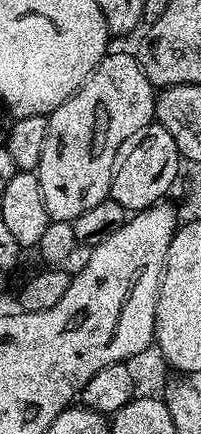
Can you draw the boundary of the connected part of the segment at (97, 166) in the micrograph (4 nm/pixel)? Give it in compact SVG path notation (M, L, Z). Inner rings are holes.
M111 51L109 54L103 56L101 62L94 67L94 71L87 76L84 83L58 109L49 113L48 138L44 142L44 154L40 154L40 162L36 171L38 181L40 182L40 190L44 194L44 206L48 210L51 220L69 220L73 222L77 216L84 214L84 210L92 210L92 206L96 206L100 202L107 200L110 195L110 179L114 176L114 165L128 142L128 138L132 138L132 134L136 134L136 130L144 130L144 126L148 126L154 120L156 88L144 74L142 65L138 62L137 55L130 53L129 56L126 52L113 52Z

